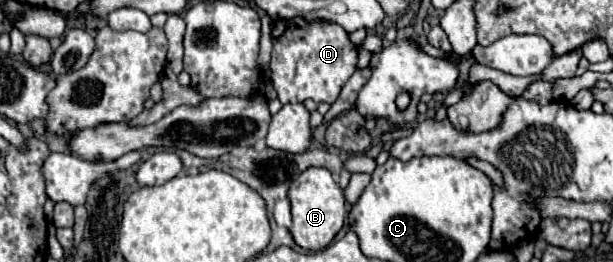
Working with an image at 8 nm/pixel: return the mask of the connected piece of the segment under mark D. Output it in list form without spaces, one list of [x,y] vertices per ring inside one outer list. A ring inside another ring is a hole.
[[[302,17],[290,19],[290,21],[276,21],[272,27],[272,61],[268,65],[272,85],[278,93],[278,99],[282,103],[304,103],[306,99],[314,99],[316,103],[334,103],[344,87],[344,83],[354,75],[356,61],[358,61],[358,49],[348,39],[348,33],[336,25],[336,23],[322,23],[322,21],[304,21]]]

